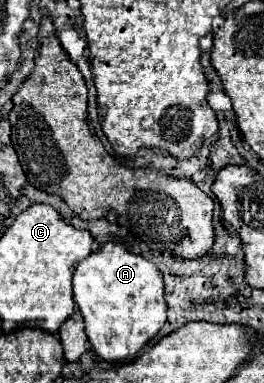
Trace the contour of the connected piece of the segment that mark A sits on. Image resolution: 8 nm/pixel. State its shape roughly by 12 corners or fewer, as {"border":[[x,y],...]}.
{"border":[[107,242],[77,264],[91,348],[137,356],[167,322],[161,272]]}

